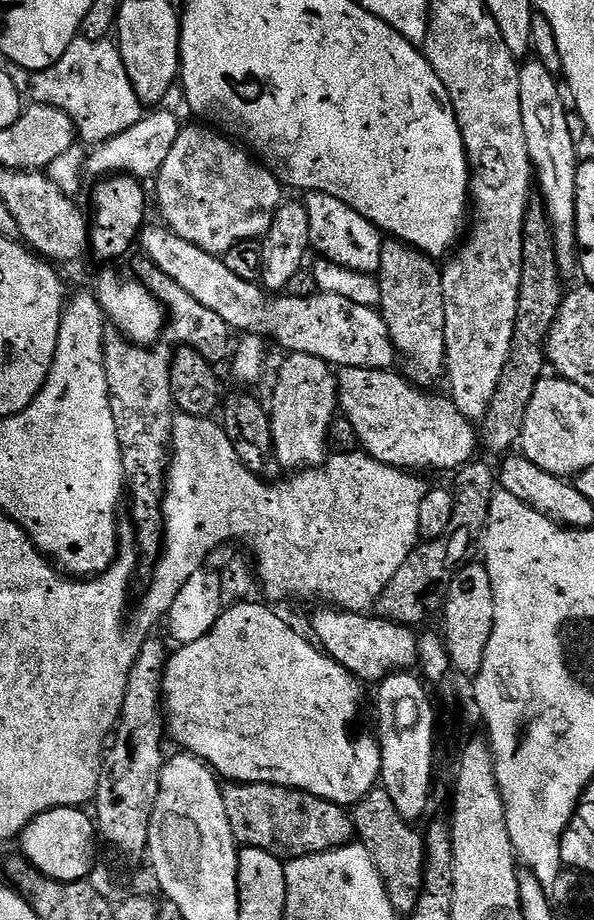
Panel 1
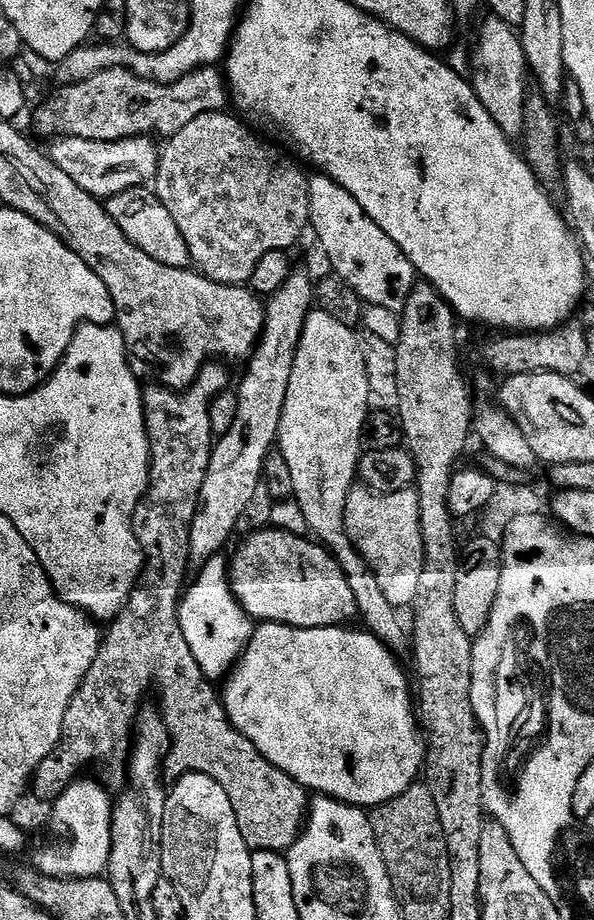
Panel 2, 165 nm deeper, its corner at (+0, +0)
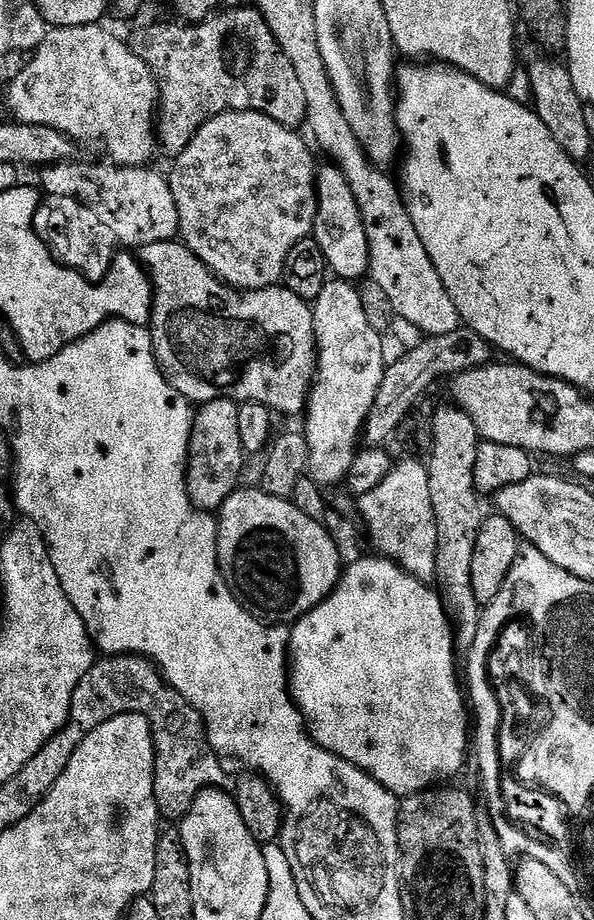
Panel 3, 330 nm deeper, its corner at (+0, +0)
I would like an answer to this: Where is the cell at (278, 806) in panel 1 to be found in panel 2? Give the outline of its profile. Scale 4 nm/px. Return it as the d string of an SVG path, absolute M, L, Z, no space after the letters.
M209 362L205 364L200 375L196 377L195 384L187 390L173 390L163 386L155 386L156 388L145 387L144 394L144 415L148 418L148 440L152 444L152 475L146 493L146 504L148 500L148 508L145 506L137 507L136 516L132 519L132 524L136 527L136 537L140 545L144 547L145 565L144 571L140 573L136 581L136 589L132 591L132 597L129 598L127 606L118 613L115 618L107 625L106 635L103 637L100 645L100 653L96 659L97 665L103 664L145 664L152 671L154 679L160 683L160 692L164 695L165 704L162 704L164 721L168 724L168 729L172 735L172 750L170 753L171 759L184 760L182 766L184 772L201 772L210 778L214 778L214 782L218 782L218 786L222 786L222 790L226 790L226 794L230 798L230 806L234 806L234 814L238 818L238 830L242 830L242 838L248 843L248 847L257 852L279 852L287 853L288 849L294 846L294 842L299 838L300 833L304 830L304 825L308 819L310 811L310 792L304 788L294 778L290 778L290 774L286 774L282 770L278 770L278 766L271 764L267 758L254 746L254 742L250 742L250 738L246 738L233 724L232 718L229 716L227 709L224 708L224 701L218 688L212 685L213 681L202 670L202 666L198 662L198 658L193 654L190 642L186 642L186 634L180 625L180 617L182 615L182 593L185 591L186 583L184 579L190 573L190 532L192 523L194 522L194 514L200 509L200 495L202 494L203 483L206 482L208 467L212 458L212 450L214 447L214 433L211 428L211 408L213 401L216 400L222 392L229 387L228 372L224 368L225 365L220 362Z

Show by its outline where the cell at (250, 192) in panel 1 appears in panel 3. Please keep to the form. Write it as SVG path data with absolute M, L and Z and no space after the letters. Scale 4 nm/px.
M223 112L197 130L186 150L175 157L172 173L167 173L166 179L178 206L183 243L233 289L255 290L279 285L284 279L290 250L313 235L318 163L312 157L309 141L304 141L300 134L261 112Z

